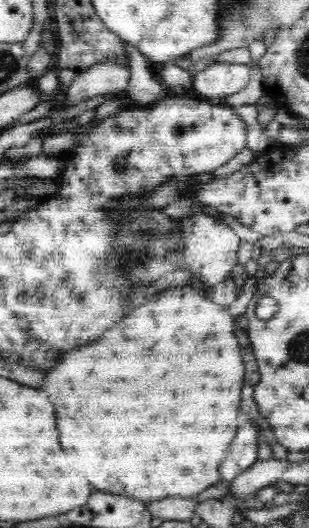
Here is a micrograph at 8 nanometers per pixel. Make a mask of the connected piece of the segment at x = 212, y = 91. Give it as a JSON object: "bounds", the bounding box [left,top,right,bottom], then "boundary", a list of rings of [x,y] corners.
{"bounds":[192,62,250,100],"boundary":[[[212,62],[196,73],[192,88],[205,100],[224,98],[248,86],[250,70],[249,65]]]}

